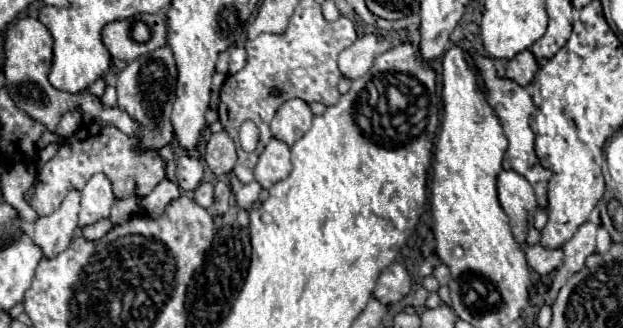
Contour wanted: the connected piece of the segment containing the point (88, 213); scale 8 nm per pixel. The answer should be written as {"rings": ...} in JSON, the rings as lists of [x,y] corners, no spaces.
{"rings":[[[95,174],[85,188],[81,190],[81,210],[79,210],[79,228],[91,226],[101,218],[109,218],[109,210],[115,198],[111,192],[111,182],[103,174]]]}

